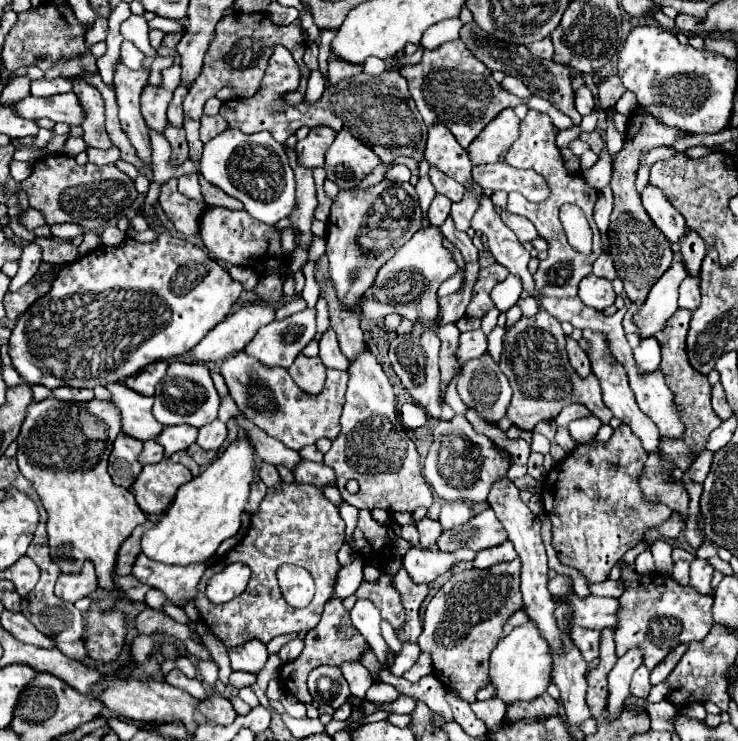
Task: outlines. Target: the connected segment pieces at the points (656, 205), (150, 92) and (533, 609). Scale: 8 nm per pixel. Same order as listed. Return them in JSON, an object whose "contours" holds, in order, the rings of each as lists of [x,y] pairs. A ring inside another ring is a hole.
{"contours":[[[[651,182],[643,188],[641,198],[655,226],[667,236],[667,240],[671,240],[671,244],[677,242],[685,232],[685,220],[677,208],[667,200],[667,196],[663,196],[663,192],[659,192],[659,188],[651,186]]],[[[173,64],[171,68],[161,72],[163,80],[159,86],[147,84],[143,88],[141,112],[151,130],[163,132],[167,128],[167,108],[173,100],[173,90],[179,86],[179,72],[181,72],[181,66]]],[[[507,478],[505,480],[499,480],[497,484],[493,484],[491,492],[489,492],[489,506],[495,510],[499,522],[503,524],[507,536],[509,536],[509,542],[515,546],[519,558],[521,558],[521,592],[523,592],[523,604],[525,604],[525,610],[527,610],[527,616],[531,622],[535,622],[535,626],[539,628],[539,632],[543,634],[543,640],[547,642],[549,650],[551,650],[551,656],[555,654],[563,654],[565,652],[565,646],[563,646],[563,640],[561,640],[561,630],[557,626],[557,620],[555,620],[555,602],[553,602],[553,594],[547,590],[547,556],[545,556],[545,546],[541,542],[541,524],[539,524],[539,518],[529,510],[529,506],[519,498],[519,488],[509,482]]]]}

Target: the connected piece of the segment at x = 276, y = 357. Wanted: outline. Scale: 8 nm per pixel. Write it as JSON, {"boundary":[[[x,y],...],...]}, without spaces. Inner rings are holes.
{"boundary":[[[303,310],[303,312],[297,312],[281,322],[271,322],[267,326],[263,326],[255,338],[245,346],[245,354],[255,358],[255,360],[261,360],[263,366],[267,368],[289,368],[295,360],[295,356],[305,348],[307,342],[311,342],[315,336],[315,310]]]}

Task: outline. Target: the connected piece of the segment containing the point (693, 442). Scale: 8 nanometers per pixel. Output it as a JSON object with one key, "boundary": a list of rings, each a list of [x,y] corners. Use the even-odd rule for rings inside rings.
{"boundary":[[[679,308],[675,316],[671,316],[667,328],[663,328],[659,336],[655,336],[661,344],[661,354],[663,354],[661,370],[667,376],[667,386],[675,394],[675,404],[681,412],[681,420],[687,426],[683,440],[667,440],[667,438],[663,440],[663,452],[667,452],[667,458],[671,456],[671,460],[675,460],[681,468],[687,468],[687,464],[691,464],[691,454],[699,454],[701,448],[705,448],[707,444],[707,436],[721,424],[721,418],[717,418],[711,406],[711,384],[707,376],[703,376],[701,372],[695,372],[695,368],[691,368],[691,362],[687,360],[689,320],[691,320],[691,310]]]}

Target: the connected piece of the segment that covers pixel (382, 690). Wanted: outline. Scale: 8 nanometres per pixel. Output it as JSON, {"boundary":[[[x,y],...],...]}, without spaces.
{"boundary":[[[373,682],[373,686],[367,690],[367,698],[371,702],[377,702],[377,704],[389,704],[397,698],[399,694],[393,692],[391,694],[391,686],[389,684],[383,684],[383,682]]]}

